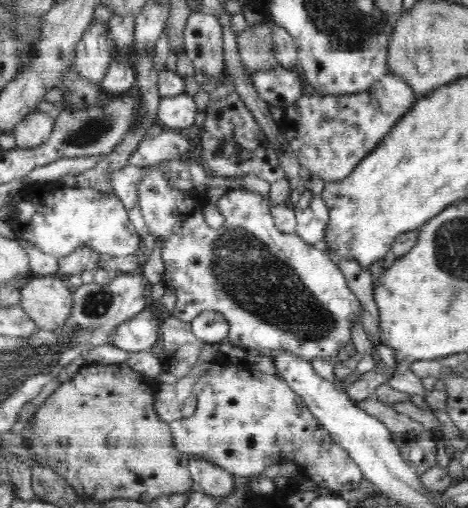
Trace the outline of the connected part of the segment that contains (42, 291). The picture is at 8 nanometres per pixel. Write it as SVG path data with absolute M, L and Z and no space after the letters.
M56 274L40 275L38 278L30 279L19 291L19 305L24 309L29 318L36 323L36 327L47 331L55 331L66 324L68 315L71 313L71 306L73 305L69 283L66 280L58 279Z

